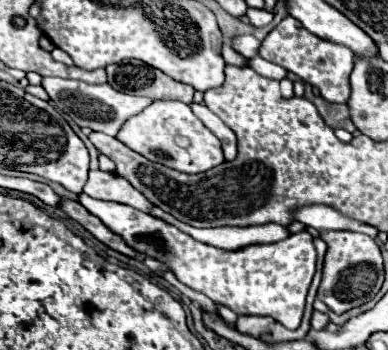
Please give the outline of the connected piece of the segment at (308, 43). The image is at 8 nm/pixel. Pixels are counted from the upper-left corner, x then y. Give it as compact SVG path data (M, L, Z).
M292 17L282 19L280 25L276 25L266 35L266 39L262 41L262 47L258 47L258 55L270 63L276 63L292 71L306 83L318 87L320 95L330 103L346 103L350 97L348 77L354 67L354 53L348 47L342 47L338 43L326 43L324 39L310 35L310 31L306 31L302 23L298 23Z

